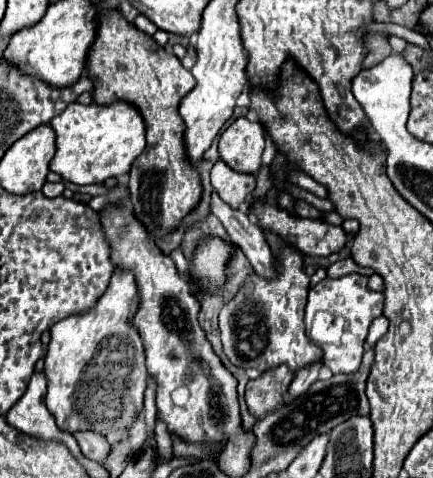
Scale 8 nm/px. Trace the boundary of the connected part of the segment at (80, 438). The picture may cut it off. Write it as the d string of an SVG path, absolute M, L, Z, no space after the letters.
M81 432L81 434L73 434L83 456L95 462L103 462L107 458L109 452L109 442L101 436L101 434L93 434L93 432Z

